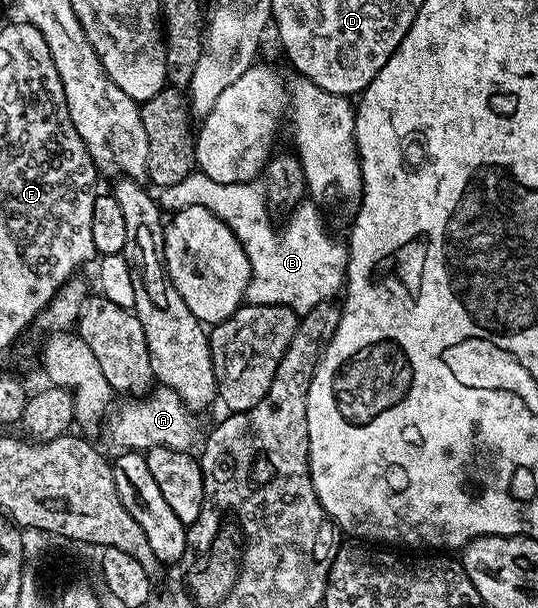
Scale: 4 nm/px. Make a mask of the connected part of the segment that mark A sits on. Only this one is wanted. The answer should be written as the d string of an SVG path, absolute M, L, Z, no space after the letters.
M159 384L150 392L142 395L141 400L138 397L131 396L123 401L125 402L120 404L119 411L117 411L117 406L117 409L110 415L109 421L106 423L112 440L115 441L117 445L123 446L119 448L127 452L146 452L154 448L154 446L164 446L165 448L185 451L192 449L191 445L194 444L195 437L199 434L199 422L195 419L198 417L181 401L177 396L177 392L173 392L168 386Z

